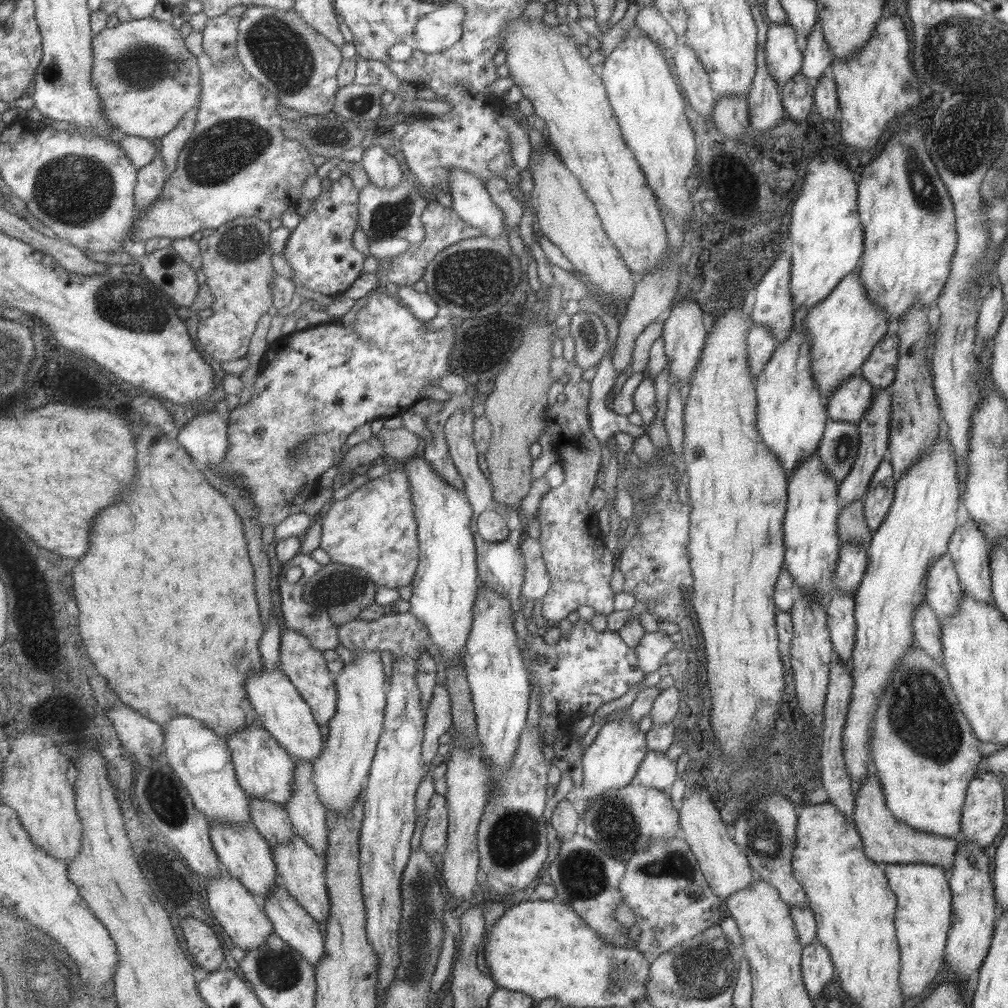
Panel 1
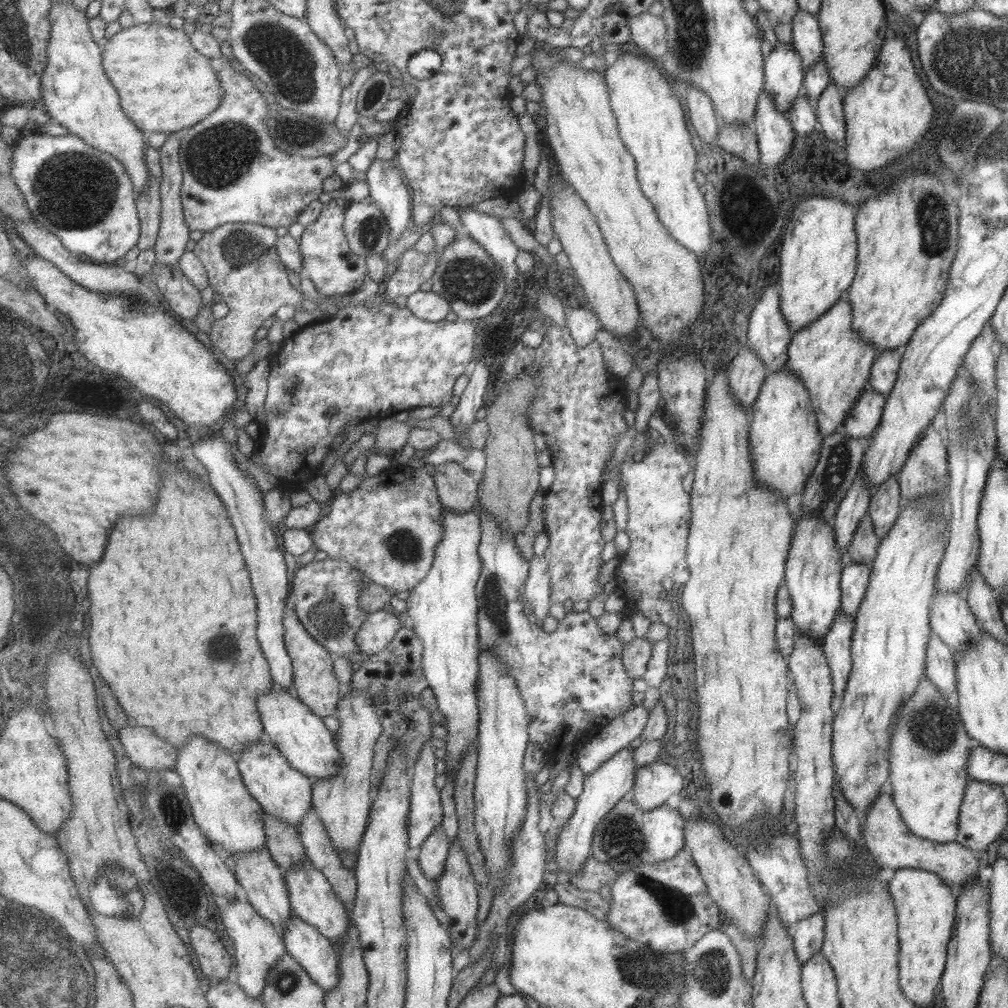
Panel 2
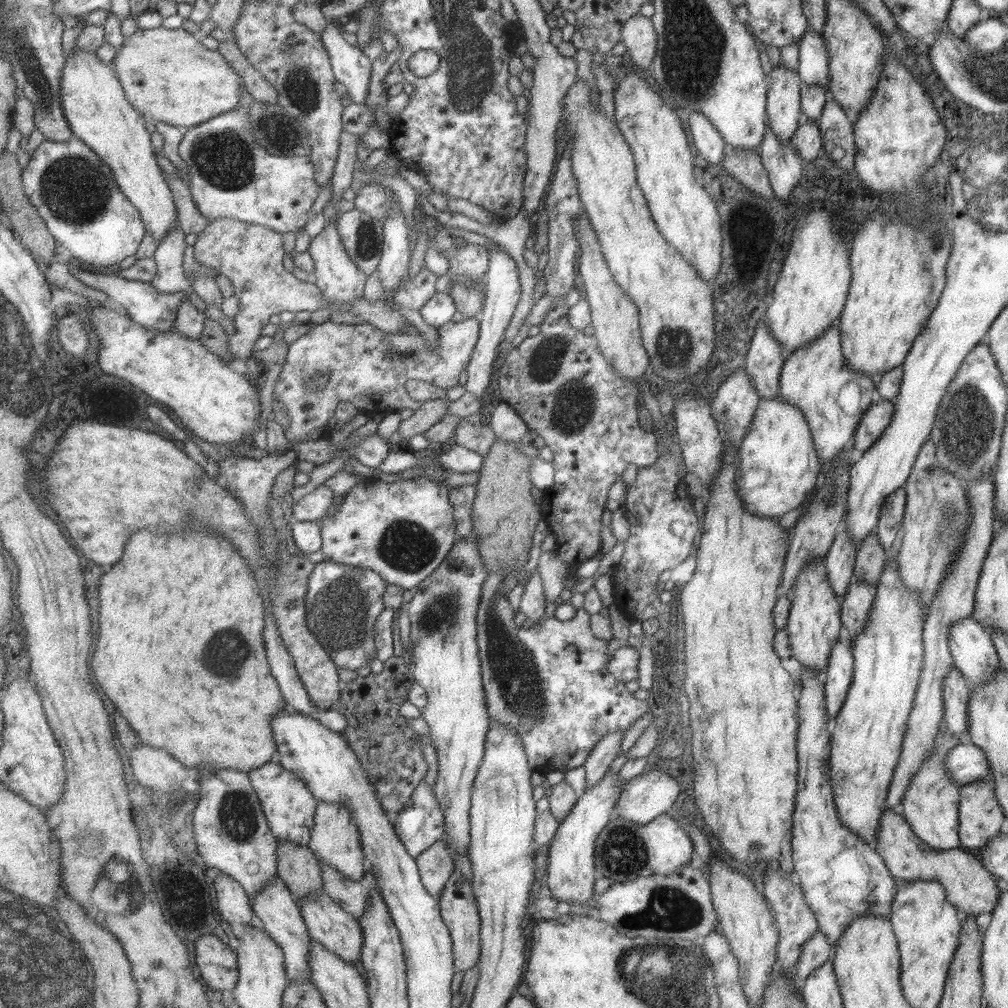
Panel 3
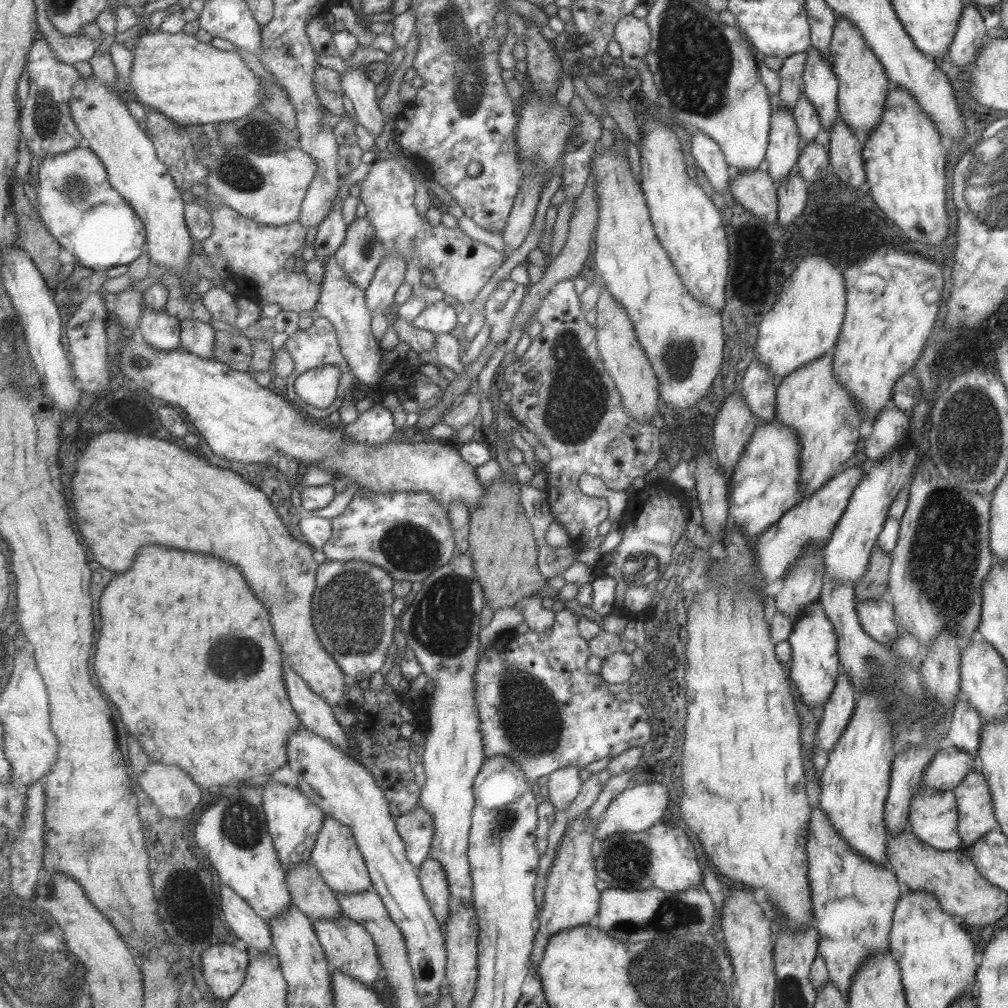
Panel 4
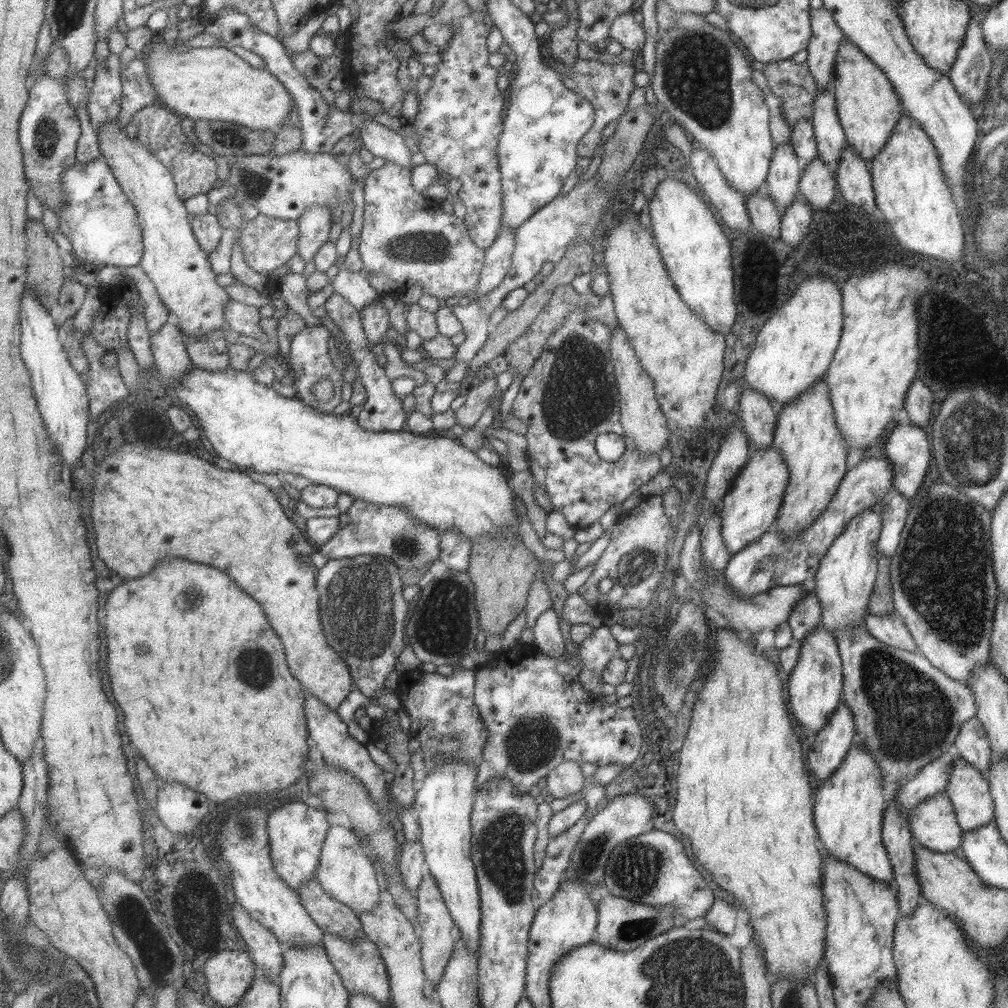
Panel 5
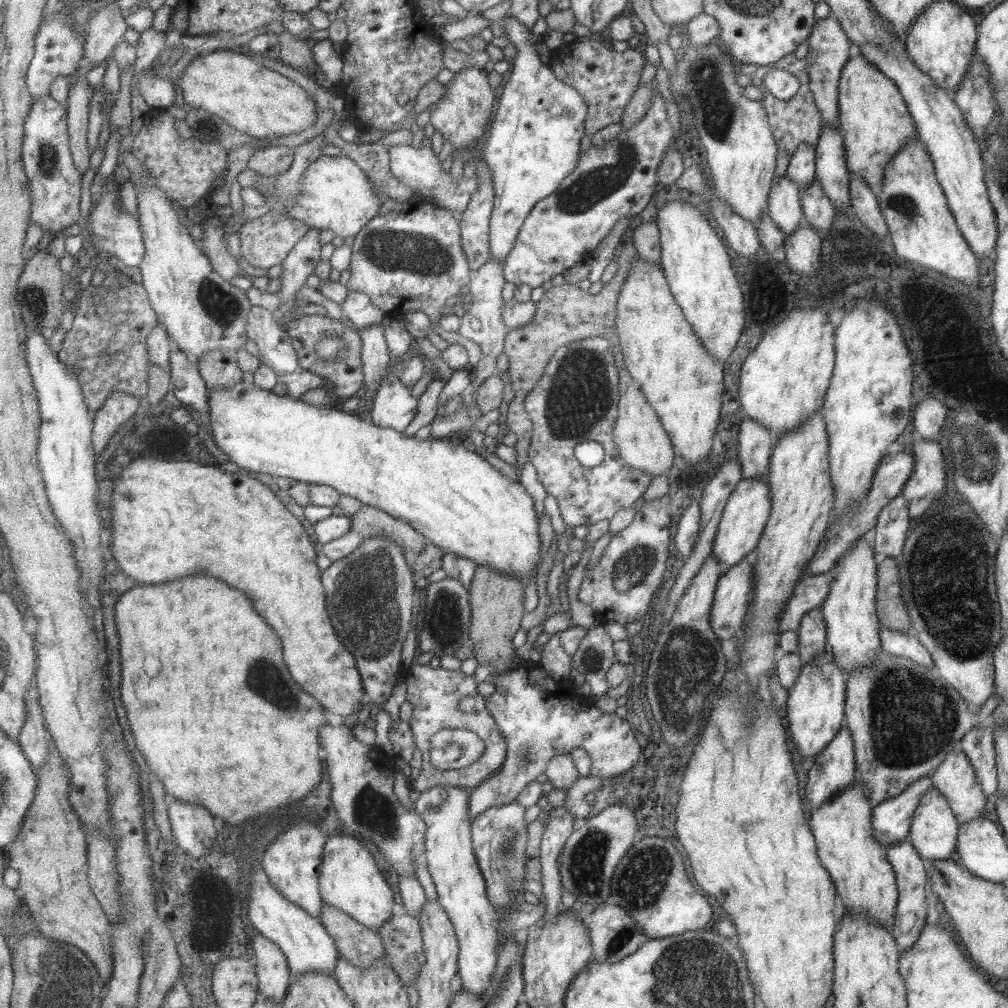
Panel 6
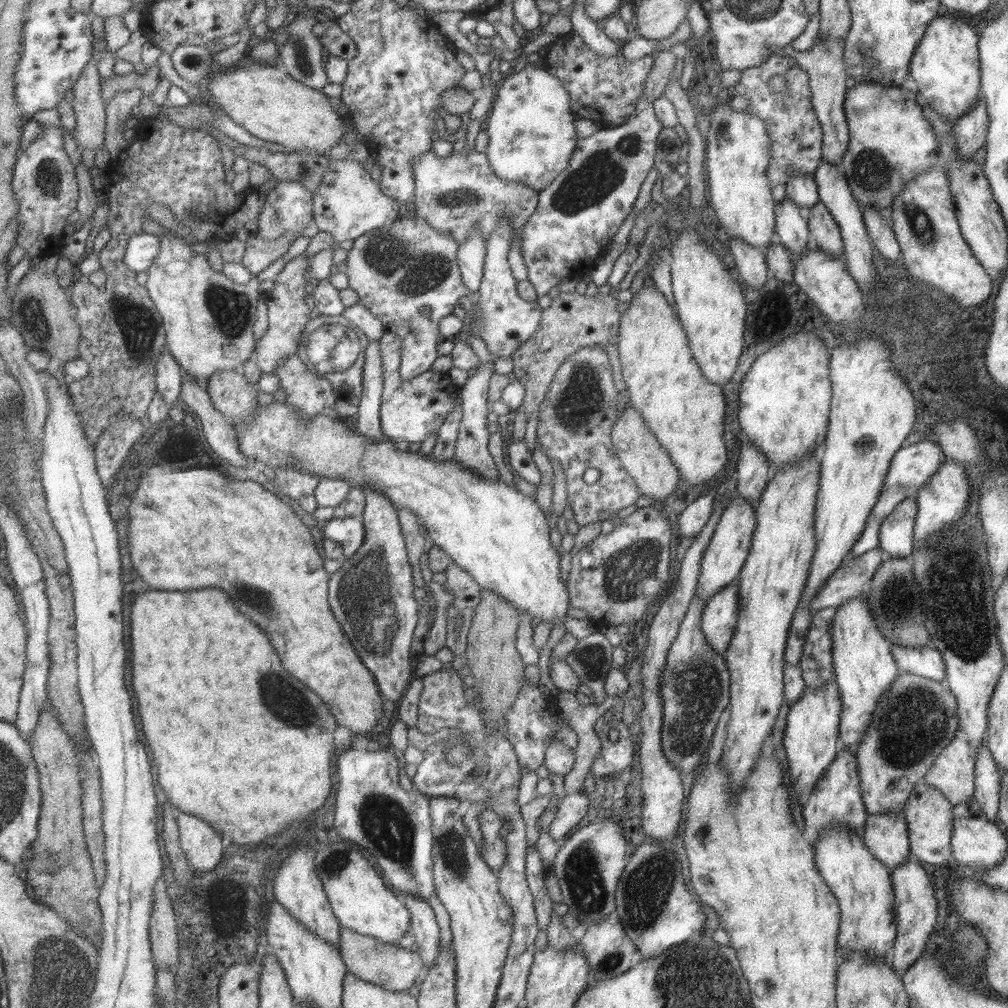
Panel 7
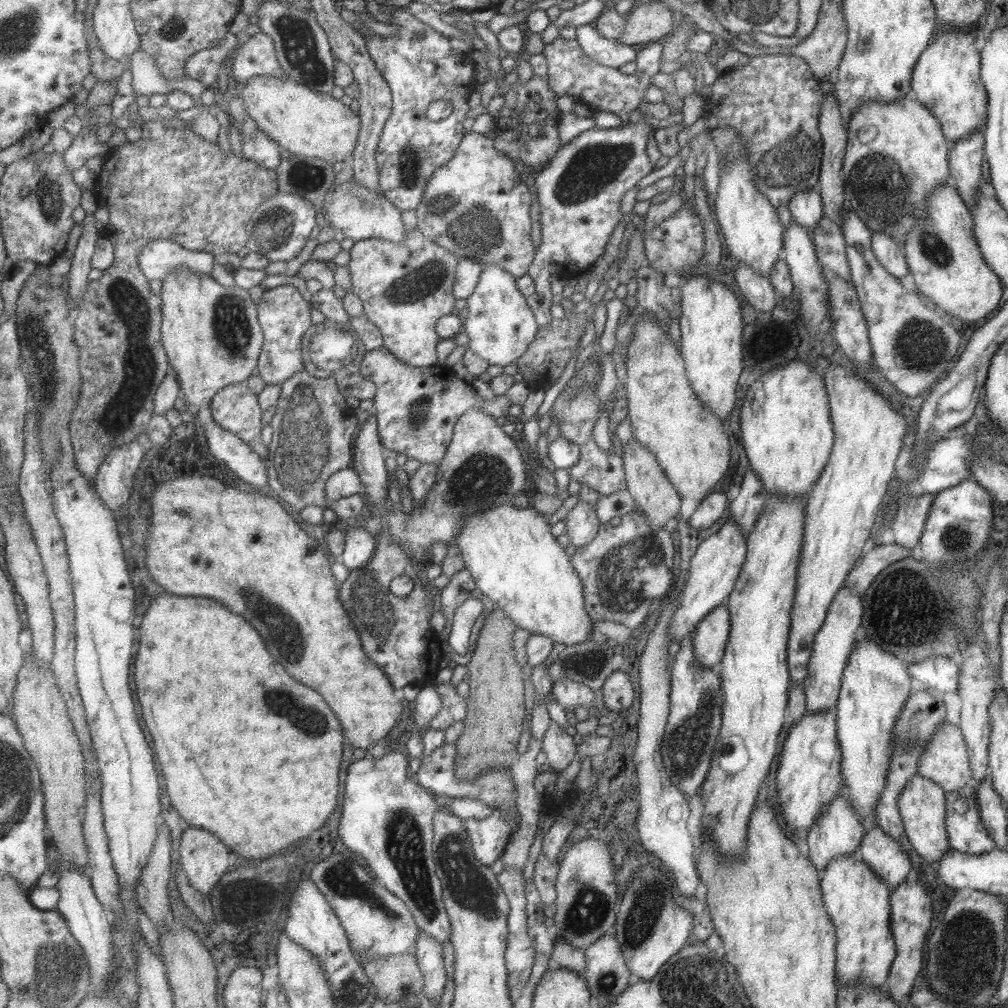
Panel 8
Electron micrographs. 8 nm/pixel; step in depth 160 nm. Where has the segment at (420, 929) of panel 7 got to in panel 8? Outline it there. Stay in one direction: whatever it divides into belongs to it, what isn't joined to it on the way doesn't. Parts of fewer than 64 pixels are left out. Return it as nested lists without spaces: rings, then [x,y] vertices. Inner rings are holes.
[[[420,930],[414,942],[417,967],[423,975],[423,988],[425,996],[431,1002],[439,1002],[445,984],[445,971],[443,970],[442,947],[427,933]]]

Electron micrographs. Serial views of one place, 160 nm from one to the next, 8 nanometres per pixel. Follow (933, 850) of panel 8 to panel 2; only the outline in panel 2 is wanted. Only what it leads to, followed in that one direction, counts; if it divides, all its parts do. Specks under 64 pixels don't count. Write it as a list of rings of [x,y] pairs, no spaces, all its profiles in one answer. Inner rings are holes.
[[[926,677],[918,680],[913,692],[898,706],[894,726],[890,734],[888,763],[891,798],[903,823],[914,836],[931,842],[955,842],[958,830],[959,808],[966,784],[966,762],[970,751],[971,738],[961,722],[957,707],[956,693],[948,697]]]

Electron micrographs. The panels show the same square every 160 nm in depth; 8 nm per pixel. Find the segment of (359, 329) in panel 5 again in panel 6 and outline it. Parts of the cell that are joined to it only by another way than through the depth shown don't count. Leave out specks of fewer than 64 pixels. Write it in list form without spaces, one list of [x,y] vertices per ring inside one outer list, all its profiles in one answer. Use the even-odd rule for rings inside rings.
[[[389,374],[377,386],[368,415],[373,424],[401,433],[413,420],[418,401],[411,397],[411,390],[403,386],[397,376]]]

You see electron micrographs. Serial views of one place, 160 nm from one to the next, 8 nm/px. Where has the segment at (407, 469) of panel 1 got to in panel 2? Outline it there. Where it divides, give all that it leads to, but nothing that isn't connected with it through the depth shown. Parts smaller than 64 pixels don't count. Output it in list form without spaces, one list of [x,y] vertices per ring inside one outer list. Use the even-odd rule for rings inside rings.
[[[445,509],[440,512],[440,523],[442,526],[442,533],[440,536],[440,541],[437,541],[433,551],[433,560],[430,564],[429,570],[426,575],[410,590],[409,596],[403,601],[406,604],[406,612],[408,616],[408,625],[411,626],[415,636],[421,641],[422,644],[422,665],[423,665],[423,676],[425,677],[428,688],[430,688],[434,694],[437,710],[445,716],[446,731],[447,734],[444,738],[446,742],[446,753],[443,758],[446,764],[446,770],[448,772],[450,766],[453,766],[454,772],[456,771],[456,766],[458,765],[458,760],[460,756],[473,745],[477,746],[477,727],[478,727],[478,710],[477,710],[477,699],[475,696],[474,682],[477,678],[477,655],[480,651],[480,646],[478,644],[478,630],[477,630],[477,601],[475,594],[475,585],[478,581],[479,575],[481,574],[481,561],[478,557],[477,545],[480,541],[480,524],[479,517],[472,510],[471,511],[454,511],[451,509]]]

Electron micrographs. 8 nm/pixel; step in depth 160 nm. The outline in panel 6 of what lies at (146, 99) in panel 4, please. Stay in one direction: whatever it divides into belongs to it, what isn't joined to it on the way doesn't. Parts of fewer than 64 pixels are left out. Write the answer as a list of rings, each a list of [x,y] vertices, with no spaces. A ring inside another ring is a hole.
[[[218,48],[195,56],[176,80],[182,90],[187,109],[206,110],[226,120],[236,130],[259,139],[280,138],[313,126],[318,109],[307,92],[278,71],[266,68],[255,55],[245,49]]]

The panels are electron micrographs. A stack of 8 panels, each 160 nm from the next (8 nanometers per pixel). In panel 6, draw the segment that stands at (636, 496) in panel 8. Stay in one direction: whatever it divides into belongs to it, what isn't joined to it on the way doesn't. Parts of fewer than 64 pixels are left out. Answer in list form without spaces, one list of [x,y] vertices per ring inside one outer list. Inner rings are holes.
[[[625,368],[618,372],[618,404],[617,418],[613,427],[614,443],[623,462],[632,469],[655,476],[665,476],[673,466],[674,446],[669,435],[662,427],[661,421],[653,408],[645,402],[643,392],[638,384],[629,376]]]

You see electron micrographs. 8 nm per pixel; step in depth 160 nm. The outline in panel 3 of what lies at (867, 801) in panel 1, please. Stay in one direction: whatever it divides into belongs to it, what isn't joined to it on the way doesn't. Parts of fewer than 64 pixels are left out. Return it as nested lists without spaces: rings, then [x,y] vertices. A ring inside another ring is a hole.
[[[885,808],[879,818],[879,830],[873,842],[874,851],[883,859],[884,866],[893,878],[905,881],[931,880],[943,887],[946,899],[966,915],[975,915],[991,912],[996,905],[1001,886],[997,880],[985,870],[982,862],[969,852],[957,847],[949,850],[939,850],[925,846],[902,816],[893,810]]]

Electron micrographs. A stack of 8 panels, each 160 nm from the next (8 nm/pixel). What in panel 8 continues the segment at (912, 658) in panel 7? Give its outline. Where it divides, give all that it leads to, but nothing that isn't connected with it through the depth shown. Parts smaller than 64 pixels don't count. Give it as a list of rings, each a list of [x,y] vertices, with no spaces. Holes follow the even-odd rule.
[[[933,655],[921,662],[909,663],[908,675],[922,682],[928,690],[941,695],[955,692],[957,688],[958,663],[956,658]]]

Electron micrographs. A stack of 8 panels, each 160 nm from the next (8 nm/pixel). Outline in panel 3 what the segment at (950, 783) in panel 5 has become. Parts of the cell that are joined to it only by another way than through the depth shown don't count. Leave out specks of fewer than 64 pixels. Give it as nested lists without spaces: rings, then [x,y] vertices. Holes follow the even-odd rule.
[[[992,778],[977,780],[959,787],[958,842],[960,848],[981,850],[987,842],[1006,829],[1006,819],[997,804]]]

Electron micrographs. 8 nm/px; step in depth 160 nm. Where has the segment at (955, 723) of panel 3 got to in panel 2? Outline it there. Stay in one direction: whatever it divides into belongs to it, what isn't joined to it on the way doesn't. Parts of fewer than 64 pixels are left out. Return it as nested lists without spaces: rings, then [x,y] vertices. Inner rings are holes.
[[[931,632],[926,644],[924,674],[946,697],[955,693],[954,656],[952,650]]]

